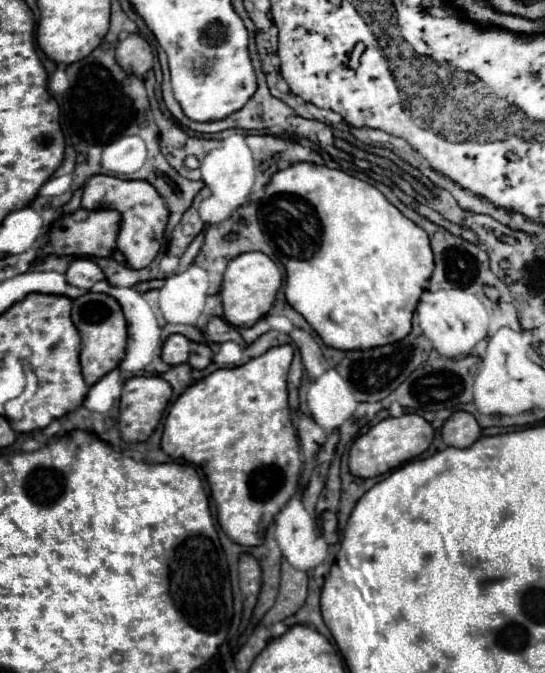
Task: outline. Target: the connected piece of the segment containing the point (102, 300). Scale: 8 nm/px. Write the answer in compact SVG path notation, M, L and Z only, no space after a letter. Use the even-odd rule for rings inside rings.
M85 293L73 301L71 319L81 335L81 369L87 385L95 385L103 375L117 369L125 355L127 343L127 323L121 305L103 293Z

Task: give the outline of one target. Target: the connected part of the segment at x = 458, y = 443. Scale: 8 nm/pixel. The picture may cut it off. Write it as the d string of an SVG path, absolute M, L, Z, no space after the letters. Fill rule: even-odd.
M455 411L443 425L441 437L453 447L471 447L481 437L481 427L467 411Z

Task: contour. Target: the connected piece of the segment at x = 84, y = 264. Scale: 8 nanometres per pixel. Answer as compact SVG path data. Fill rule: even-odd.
M73 259L65 275L73 287L79 287L85 291L89 291L93 287L93 283L105 279L103 269L91 259Z

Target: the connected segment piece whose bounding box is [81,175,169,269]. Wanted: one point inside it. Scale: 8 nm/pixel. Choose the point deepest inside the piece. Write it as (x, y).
(144, 216)

